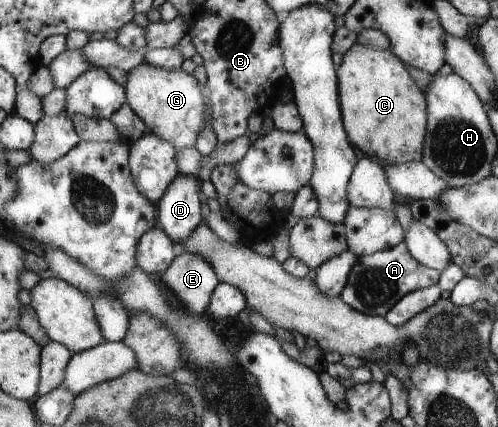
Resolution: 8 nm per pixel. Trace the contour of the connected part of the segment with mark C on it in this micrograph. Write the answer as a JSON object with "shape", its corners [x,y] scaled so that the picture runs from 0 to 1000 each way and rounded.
{"shape":[[[719,98],[711,101],[689,133],[679,164],[681,227],[689,288],[695,293],[703,333],[723,361],[779,382],[843,382],[851,372],[851,333],[857,316],[857,234],[849,206],[819,166],[817,150],[801,131],[791,129],[783,110],[771,117],[747,115]]]}

